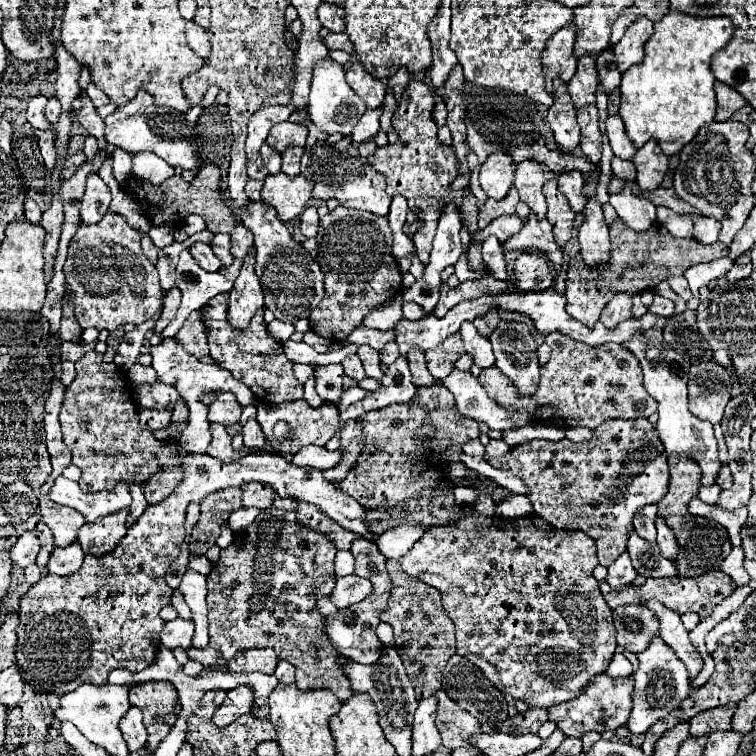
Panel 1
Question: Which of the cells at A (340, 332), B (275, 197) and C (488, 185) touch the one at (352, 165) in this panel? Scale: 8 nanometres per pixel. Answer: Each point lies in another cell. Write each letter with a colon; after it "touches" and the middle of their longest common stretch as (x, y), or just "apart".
A: touches (362, 210)
B: touches (309, 181)
C: apart

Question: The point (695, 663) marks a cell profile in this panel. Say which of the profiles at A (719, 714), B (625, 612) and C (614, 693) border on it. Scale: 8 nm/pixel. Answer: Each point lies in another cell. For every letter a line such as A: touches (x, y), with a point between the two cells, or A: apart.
A: apart
B: touches (655, 617)
C: apart

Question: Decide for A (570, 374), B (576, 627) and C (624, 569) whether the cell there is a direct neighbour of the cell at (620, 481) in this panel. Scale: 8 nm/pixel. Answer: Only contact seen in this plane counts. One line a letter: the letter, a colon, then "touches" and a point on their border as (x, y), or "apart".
A: touches (619, 418)
B: touches (572, 529)
C: touches (616, 558)

